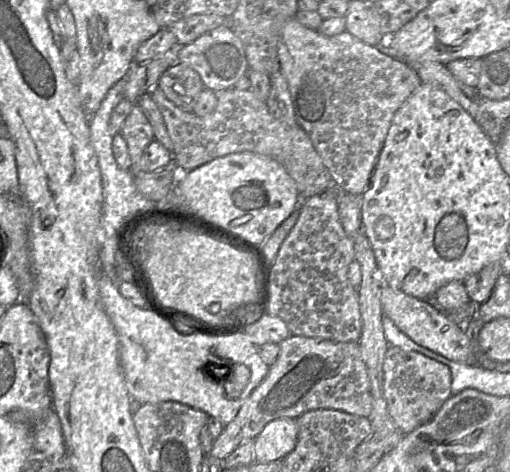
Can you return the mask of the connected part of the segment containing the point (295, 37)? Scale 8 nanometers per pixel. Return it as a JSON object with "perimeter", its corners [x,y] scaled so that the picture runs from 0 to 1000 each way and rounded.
{"perimeter":[[[578,34],[565,40],[551,61],[545,87],[545,121],[549,150],[565,174],[580,258],[608,290],[618,318],[631,335],[635,350],[643,356],[659,390],[680,409],[710,411],[722,392],[725,373],[733,360],[743,324],[765,271],[769,250],[775,237],[825,178],[822,161],[802,138],[753,114],[739,100],[729,100],[712,91],[680,66],[675,66],[657,76],[637,76],[625,70],[622,64],[600,59],[584,47]]]}

